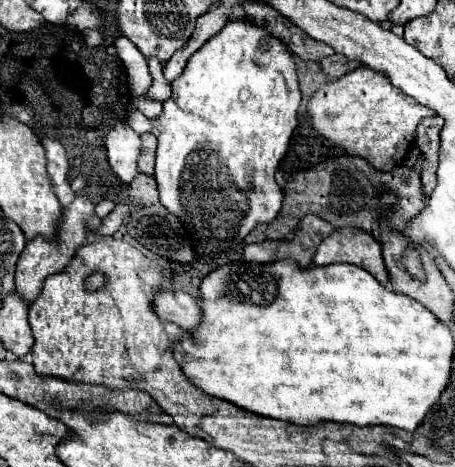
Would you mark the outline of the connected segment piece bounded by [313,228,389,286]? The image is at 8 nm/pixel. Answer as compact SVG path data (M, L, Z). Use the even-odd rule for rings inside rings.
M359 228L335 230L319 244L313 262L315 266L349 262L371 272L383 286L389 280L389 274L381 256L381 244L367 232L361 232Z

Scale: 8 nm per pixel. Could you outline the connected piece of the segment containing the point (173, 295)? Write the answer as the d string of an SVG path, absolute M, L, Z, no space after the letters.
M159 290L153 298L153 310L161 320L179 324L183 330L193 330L201 322L201 308L197 298L181 290Z

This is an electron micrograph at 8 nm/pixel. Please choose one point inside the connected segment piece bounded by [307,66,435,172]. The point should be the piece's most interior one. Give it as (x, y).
(363, 113)

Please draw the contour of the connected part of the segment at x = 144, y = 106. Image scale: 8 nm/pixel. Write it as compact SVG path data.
M141 96L137 108L139 108L139 112L143 112L143 114L151 120L151 118L157 118L157 116L159 116L159 112L161 112L161 102L151 100L151 98L147 98L147 96Z

